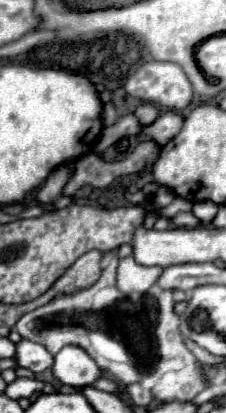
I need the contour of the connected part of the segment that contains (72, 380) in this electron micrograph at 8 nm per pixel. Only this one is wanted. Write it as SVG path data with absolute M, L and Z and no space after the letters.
M68 345L60 353L54 355L54 365L52 365L52 375L72 387L84 387L92 385L100 377L100 367L96 361L80 347Z

